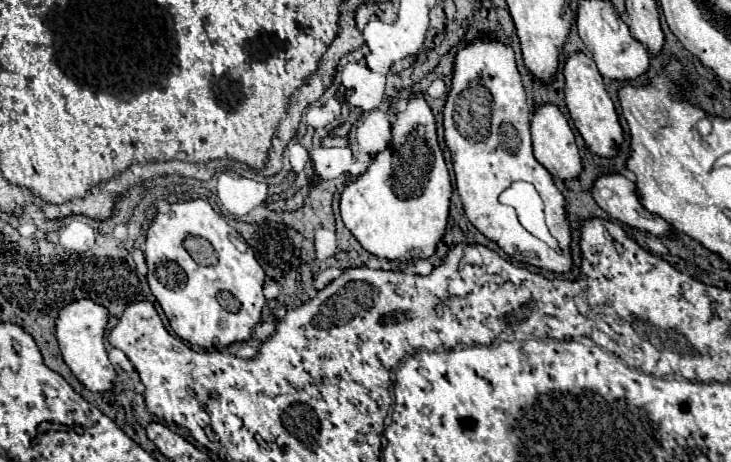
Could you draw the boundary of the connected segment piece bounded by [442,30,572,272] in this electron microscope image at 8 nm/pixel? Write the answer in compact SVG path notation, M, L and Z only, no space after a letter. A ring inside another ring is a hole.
M492 30L480 34L456 52L452 88L446 96L442 116L444 138L452 154L452 166L456 174L456 190L462 198L468 220L514 260L534 264L550 272L568 272L572 260L564 196L556 188L550 172L532 154L530 108L526 104L522 76L516 68L514 50L510 44L500 42ZM518 180L532 182L542 196L546 224L550 234L558 240L560 252L554 252L546 242L532 236L518 222L516 212L512 212L510 206L498 202L498 196Z

